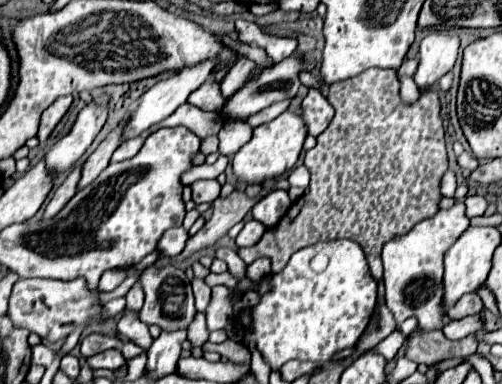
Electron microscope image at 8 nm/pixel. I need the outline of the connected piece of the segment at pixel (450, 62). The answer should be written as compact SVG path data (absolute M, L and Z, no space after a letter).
M430 33L420 43L420 65L414 81L420 89L430 87L442 75L446 75L458 59L460 39L456 35Z

